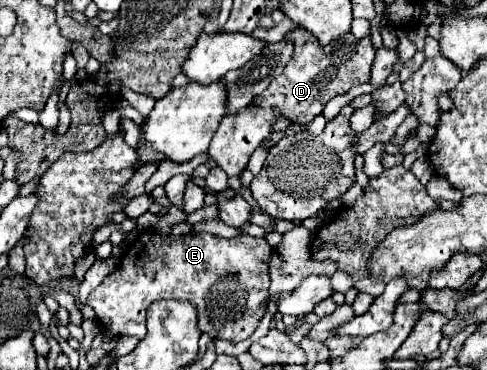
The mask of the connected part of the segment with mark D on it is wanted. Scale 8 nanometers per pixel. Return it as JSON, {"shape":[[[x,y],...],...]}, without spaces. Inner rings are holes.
{"shape":[[[297,27],[285,35],[285,41],[293,43],[291,61],[287,63],[285,71],[275,77],[275,81],[271,81],[267,93],[255,97],[251,105],[273,107],[293,123],[309,123],[323,113],[323,107],[329,99],[347,93],[353,85],[367,83],[375,59],[375,47],[369,37],[363,37],[357,43],[351,33],[345,33],[339,39],[331,41],[327,47],[321,47],[315,37],[311,37],[311,33]]]}

